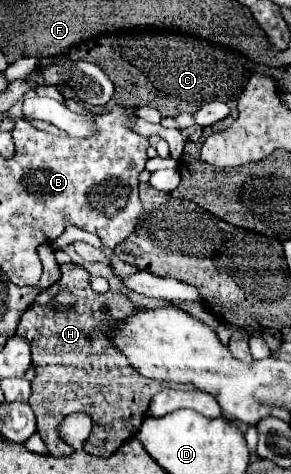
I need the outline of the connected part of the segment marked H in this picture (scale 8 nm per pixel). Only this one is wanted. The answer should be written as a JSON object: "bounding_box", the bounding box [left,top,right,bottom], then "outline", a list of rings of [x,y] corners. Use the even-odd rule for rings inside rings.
{"bounding_box":[17,265,169,457],"outline":[[[61,265],[61,273],[61,279],[35,299],[17,325],[17,335],[31,343],[37,373],[31,381],[33,395],[29,405],[37,417],[37,433],[53,457],[75,451],[57,433],[59,421],[75,411],[85,411],[93,419],[93,431],[83,443],[83,451],[95,457],[109,457],[123,441],[137,435],[151,397],[159,389],[169,387],[169,383],[145,379],[137,369],[129,367],[125,355],[113,347],[111,327],[125,323],[125,319],[141,307],[117,291],[95,293],[89,287],[89,273],[79,265]],[[61,291],[69,291],[75,297],[73,307],[67,311],[55,311],[55,297]]]}

